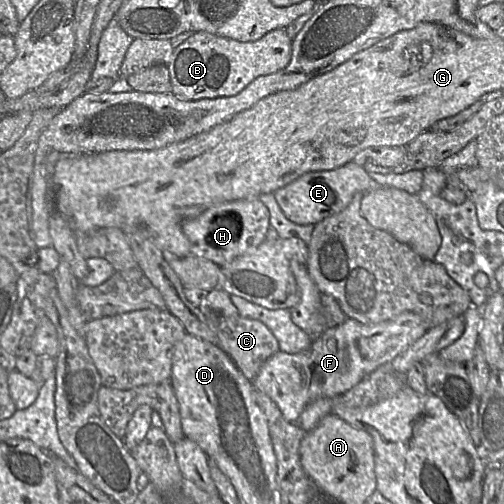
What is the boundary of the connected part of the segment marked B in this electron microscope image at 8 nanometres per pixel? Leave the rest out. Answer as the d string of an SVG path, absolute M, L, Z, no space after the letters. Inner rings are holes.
M285 28L275 29L258 40L248 42L240 42L205 31L199 31L192 33L187 40L176 46L164 64L169 70L172 85L171 93L178 99L195 101L204 98L213 99L237 95L257 77L273 74L284 69L289 64L291 55L292 38L288 35Z

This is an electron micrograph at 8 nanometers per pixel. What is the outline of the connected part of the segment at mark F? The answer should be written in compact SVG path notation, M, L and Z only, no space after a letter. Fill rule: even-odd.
M403 312L392 319L377 324L364 324L355 319L330 325L312 341L307 351L290 353L278 351L267 359L252 380L254 386L267 395L278 407L288 422L297 422L308 404L321 397L334 398L355 386L364 376L386 362L392 361L430 328L421 316L414 312Z

